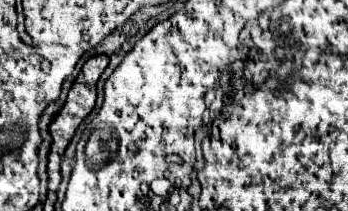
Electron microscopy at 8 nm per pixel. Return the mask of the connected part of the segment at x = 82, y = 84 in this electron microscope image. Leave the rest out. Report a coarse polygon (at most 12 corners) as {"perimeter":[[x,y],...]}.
{"perimeter":[[106,54],[84,62],[66,104],[50,122],[48,190],[60,186],[60,158],[92,112]]}

